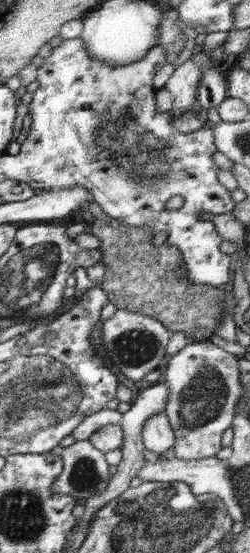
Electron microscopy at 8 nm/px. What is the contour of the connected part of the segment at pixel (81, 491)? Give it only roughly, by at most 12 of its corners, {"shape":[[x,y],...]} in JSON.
{"shape":[[82,440],[65,447],[53,493],[105,491],[113,466]]}

